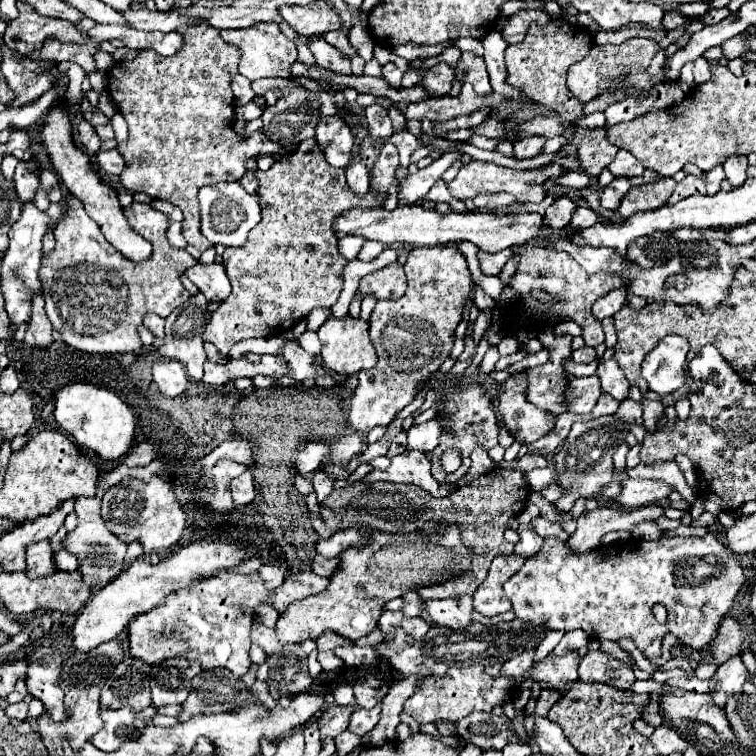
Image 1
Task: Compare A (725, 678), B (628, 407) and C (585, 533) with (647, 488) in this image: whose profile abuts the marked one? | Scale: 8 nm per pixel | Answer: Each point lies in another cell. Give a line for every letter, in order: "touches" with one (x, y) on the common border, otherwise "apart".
A: apart
B: apart
C: touches (634, 507)

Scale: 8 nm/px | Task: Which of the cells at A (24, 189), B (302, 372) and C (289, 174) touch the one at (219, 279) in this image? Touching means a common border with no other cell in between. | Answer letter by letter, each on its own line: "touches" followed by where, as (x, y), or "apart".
A: apart
B: apart
C: touches (229, 281)

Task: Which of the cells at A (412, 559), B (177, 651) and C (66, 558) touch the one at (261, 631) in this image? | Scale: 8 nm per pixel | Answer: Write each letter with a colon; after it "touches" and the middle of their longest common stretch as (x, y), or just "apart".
A: touches (277, 636)
B: touches (250, 631)
C: apart

